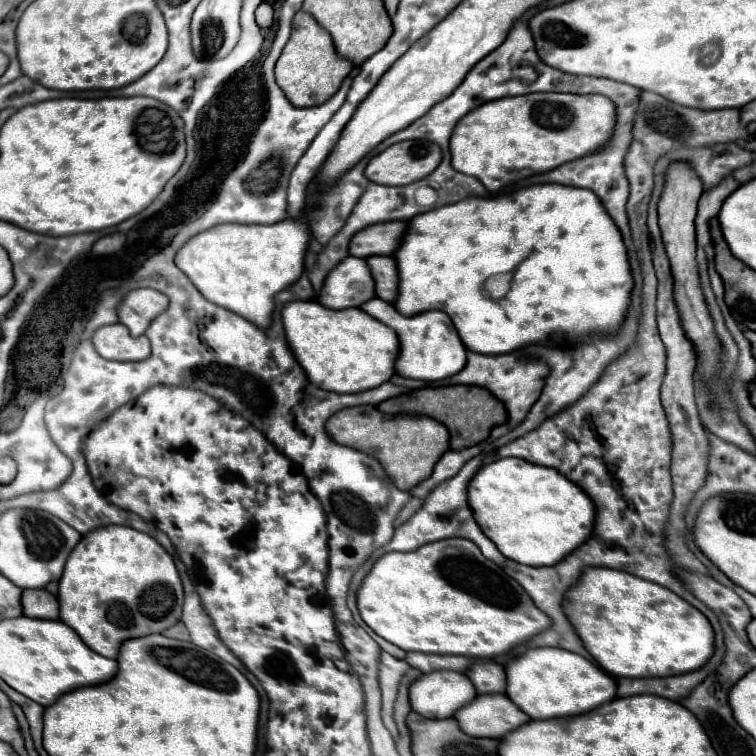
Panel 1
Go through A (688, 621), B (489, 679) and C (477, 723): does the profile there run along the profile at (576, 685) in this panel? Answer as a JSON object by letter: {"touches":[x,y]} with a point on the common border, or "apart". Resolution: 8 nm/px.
{"A":{"touches":[602,669]},"B":{"touches":[505,678]},"C":{"touches":[517,706]}}

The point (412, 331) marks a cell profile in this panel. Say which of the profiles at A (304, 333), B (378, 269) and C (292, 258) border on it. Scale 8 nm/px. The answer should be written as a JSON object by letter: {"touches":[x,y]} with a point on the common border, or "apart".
{"A":{"touches":[388,327]},"B":{"touches":[384,299]},"C":"apart"}

